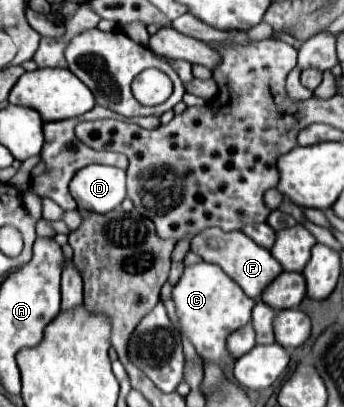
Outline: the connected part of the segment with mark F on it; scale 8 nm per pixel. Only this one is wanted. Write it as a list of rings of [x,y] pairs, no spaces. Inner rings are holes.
[[[206,228],[192,238],[190,250],[198,254],[204,262],[218,264],[244,290],[244,294],[254,300],[258,300],[262,290],[282,272],[282,266],[272,258],[270,250],[258,246],[254,240],[250,240],[246,234],[238,230],[224,232],[222,228]]]

